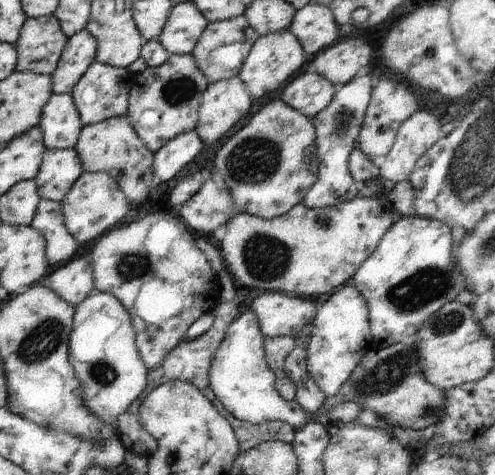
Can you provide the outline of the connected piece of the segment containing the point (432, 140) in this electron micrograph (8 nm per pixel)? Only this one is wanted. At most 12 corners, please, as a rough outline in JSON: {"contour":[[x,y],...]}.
{"contour":[[425,111],[400,126],[380,178],[408,182],[416,162],[441,140]]}

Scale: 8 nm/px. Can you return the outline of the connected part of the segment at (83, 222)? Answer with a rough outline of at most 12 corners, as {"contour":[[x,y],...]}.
{"contour":[[84,171],[62,200],[84,246],[117,226],[130,202],[110,174]]}

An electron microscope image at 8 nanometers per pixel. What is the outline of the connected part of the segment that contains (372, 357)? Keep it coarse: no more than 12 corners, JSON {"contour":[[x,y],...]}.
{"contour":[[413,340],[370,349],[336,394],[392,426],[429,432],[446,390]]}

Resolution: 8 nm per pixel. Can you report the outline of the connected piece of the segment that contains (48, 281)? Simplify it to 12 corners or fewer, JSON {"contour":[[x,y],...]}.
{"contour":[[72,258],[38,284],[74,308],[95,290],[87,258]]}

